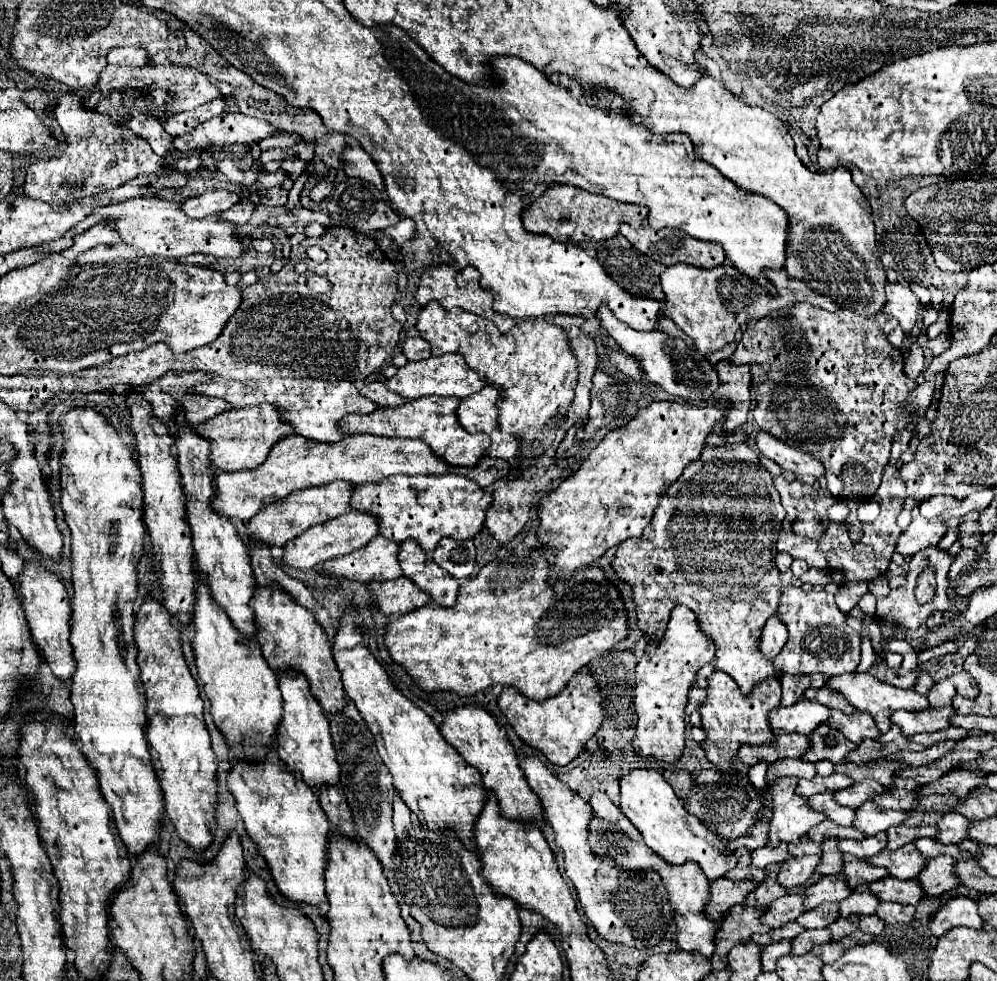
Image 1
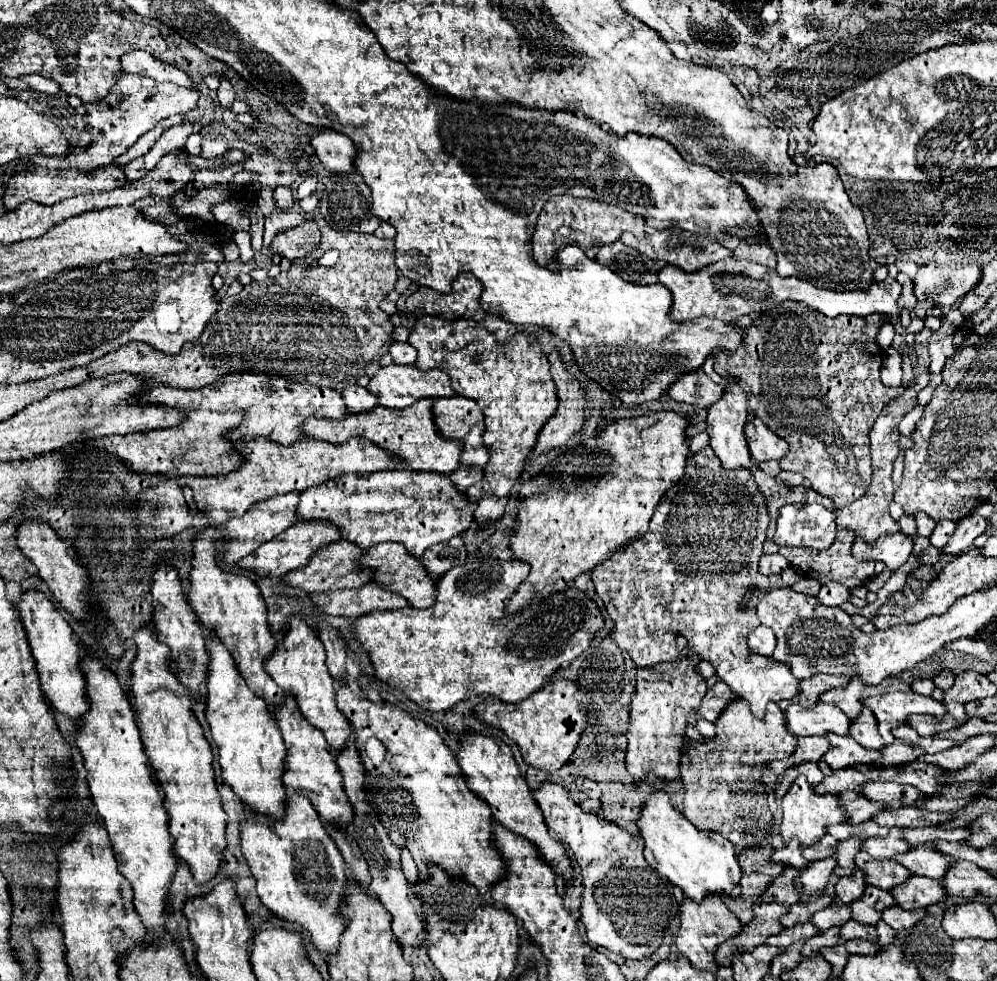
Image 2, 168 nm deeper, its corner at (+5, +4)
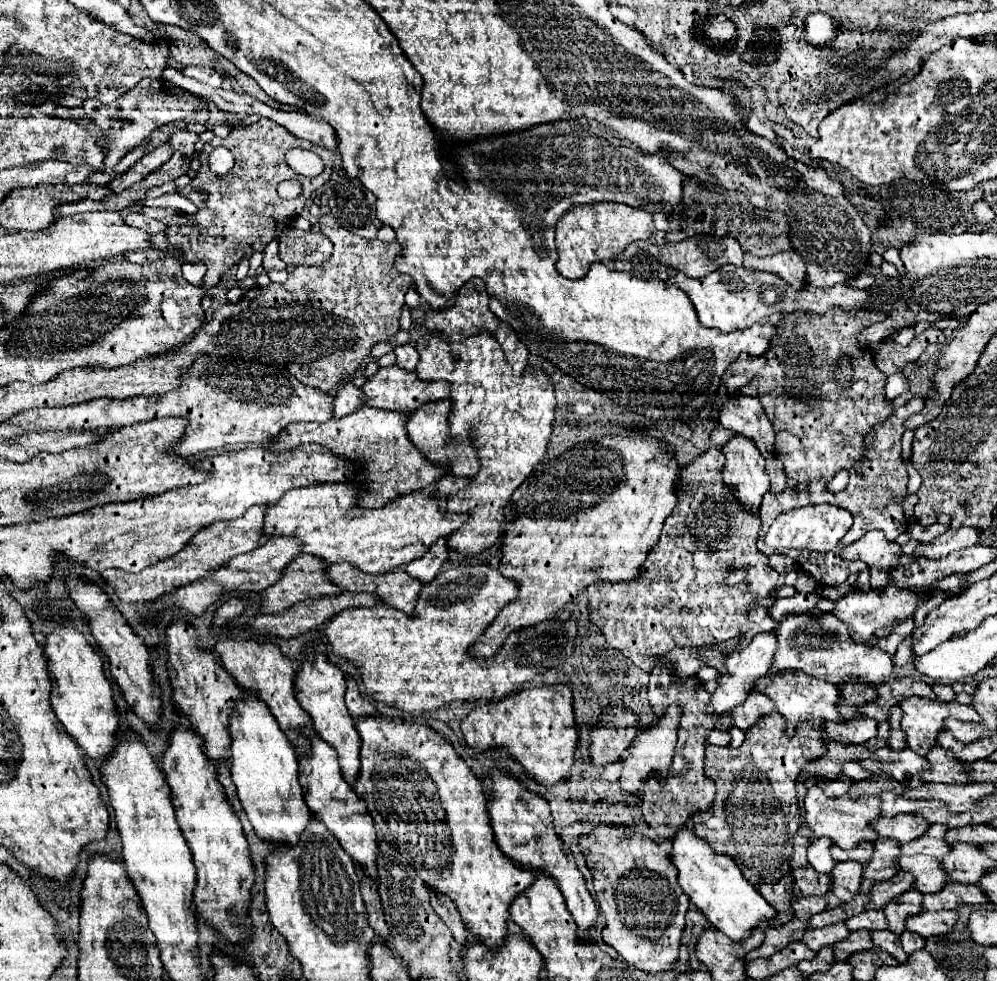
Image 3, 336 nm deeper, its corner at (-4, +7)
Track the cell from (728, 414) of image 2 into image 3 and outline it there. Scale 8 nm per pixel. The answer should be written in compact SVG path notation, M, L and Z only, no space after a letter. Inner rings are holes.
M735 436L729 444L725 444L723 454L727 458L727 464L725 464L721 476L723 476L723 484L729 488L729 494L739 500L743 510L759 514L763 494L769 492L769 476L765 472L765 458L755 448L755 442L745 436Z

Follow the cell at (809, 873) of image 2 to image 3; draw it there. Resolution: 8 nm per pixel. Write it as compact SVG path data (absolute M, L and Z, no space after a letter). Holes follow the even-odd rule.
M839 862L835 866L833 876L833 894L841 902L851 902L853 896L859 892L863 882L863 864L859 862Z

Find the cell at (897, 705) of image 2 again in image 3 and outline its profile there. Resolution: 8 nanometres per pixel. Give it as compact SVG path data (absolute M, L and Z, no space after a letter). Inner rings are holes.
M911 696L901 700L899 706L905 712L903 732L907 734L909 748L919 756L927 756L937 746L937 736L945 728L947 718L963 722L981 722L981 716L975 712L973 706L963 706L957 702L943 704Z

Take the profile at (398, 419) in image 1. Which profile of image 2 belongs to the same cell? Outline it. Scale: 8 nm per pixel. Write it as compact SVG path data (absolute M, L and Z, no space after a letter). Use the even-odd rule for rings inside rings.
M418 399L404 409L390 409L378 405L376 409L364 413L350 413L346 419L306 419L302 429L308 437L328 441L328 443L344 443L350 437L364 437L382 449L400 455L406 465L414 471L436 471L450 475L458 469L462 457L462 443L458 439L444 439L436 427L434 413L432 413L432 399Z

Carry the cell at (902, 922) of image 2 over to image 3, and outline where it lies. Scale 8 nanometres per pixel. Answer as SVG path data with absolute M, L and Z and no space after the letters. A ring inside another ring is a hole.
M945 910L945 912L923 912L919 916L911 916L907 928L919 934L921 938L931 938L949 934L955 924L957 924L957 912Z

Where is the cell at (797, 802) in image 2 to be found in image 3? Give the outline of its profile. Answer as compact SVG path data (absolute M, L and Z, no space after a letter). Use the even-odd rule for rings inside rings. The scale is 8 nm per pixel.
M813 786L805 796L805 810L805 822L815 832L815 836L827 836L843 850L851 850L857 848L861 842L875 842L879 838L879 834L871 828L871 822L881 816L879 796L861 796L857 800L851 796L843 796L831 800L821 792L819 786Z

